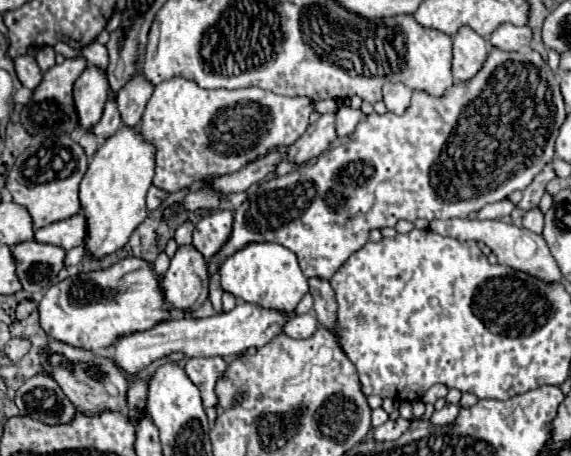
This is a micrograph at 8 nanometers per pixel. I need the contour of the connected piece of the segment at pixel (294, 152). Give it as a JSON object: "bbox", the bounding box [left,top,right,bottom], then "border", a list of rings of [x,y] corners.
{"bbox":[288,114,336,164],"border":[[[322,114],[318,122],[310,124],[308,130],[288,146],[288,160],[302,164],[312,156],[324,152],[336,140],[336,114]]]}

